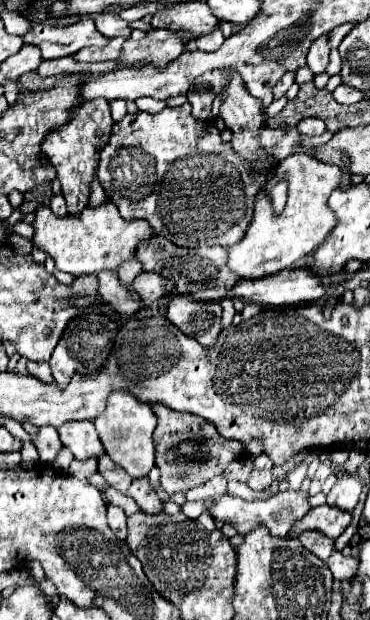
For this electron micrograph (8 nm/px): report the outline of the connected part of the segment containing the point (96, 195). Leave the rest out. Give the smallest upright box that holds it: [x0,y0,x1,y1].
[88,176,106,206]

